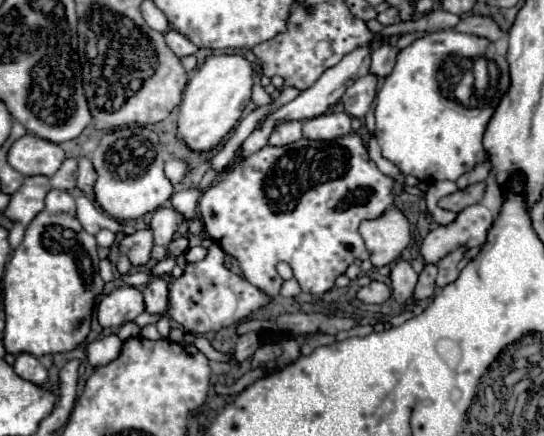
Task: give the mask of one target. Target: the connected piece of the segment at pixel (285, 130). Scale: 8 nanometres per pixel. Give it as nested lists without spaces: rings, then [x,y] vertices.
[[[284,121],[272,131],[268,145],[280,147],[280,145],[290,145],[298,139],[302,139],[302,123],[300,121]]]

